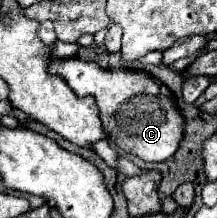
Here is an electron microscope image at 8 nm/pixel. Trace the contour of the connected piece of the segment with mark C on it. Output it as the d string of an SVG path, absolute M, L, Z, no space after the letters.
M66 58L52 62L52 74L66 78L68 86L78 96L94 96L100 108L102 126L114 142L130 154L140 156L144 162L164 162L176 154L184 138L184 116L174 100L160 92L160 84L146 72L134 72L124 68L100 68L96 62L84 62L80 58Z

